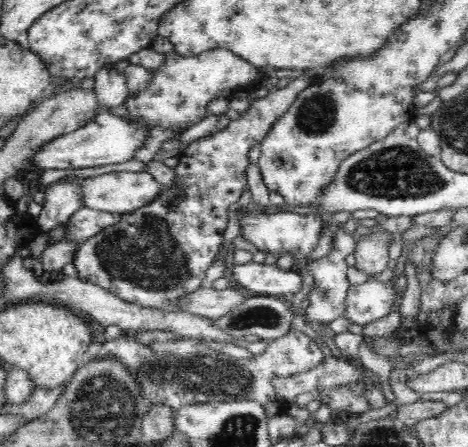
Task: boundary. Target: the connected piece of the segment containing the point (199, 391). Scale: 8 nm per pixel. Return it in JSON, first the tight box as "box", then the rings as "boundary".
{"box":[95,329,324,416],"boundary":[[[291,329],[285,336],[277,338],[269,343],[266,350],[253,358],[236,359],[224,352],[217,352],[209,348],[205,342],[198,342],[193,337],[180,337],[176,340],[167,342],[141,343],[135,339],[135,333],[124,333],[119,338],[105,339],[105,344],[101,350],[95,354],[98,360],[114,360],[122,364],[133,376],[135,383],[139,385],[141,396],[149,407],[155,404],[164,404],[171,410],[178,411],[179,408],[187,404],[205,404],[213,401],[232,401],[232,400],[258,400],[265,405],[267,414],[273,416],[288,406],[287,401],[281,400],[275,391],[271,380],[274,376],[291,376],[310,368],[317,367],[324,359],[323,353],[319,350],[315,342],[307,335],[299,333],[298,330]]]}

